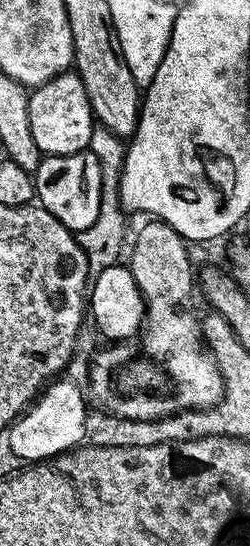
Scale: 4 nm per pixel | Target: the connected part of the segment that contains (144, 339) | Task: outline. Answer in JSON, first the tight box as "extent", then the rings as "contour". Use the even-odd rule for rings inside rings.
{"extent":[87,224,225,421],"contour":[[[149,224],[153,225],[138,235],[131,260],[133,278],[141,288],[143,320],[132,339],[106,344],[102,353],[94,355],[89,369],[89,387],[87,385],[88,396],[96,408],[127,420],[153,421],[190,409],[207,409],[220,400],[225,389],[219,367],[201,336],[198,314],[188,313],[189,296],[195,293],[195,265],[189,262],[189,253],[185,250],[187,242],[170,225]]]}

